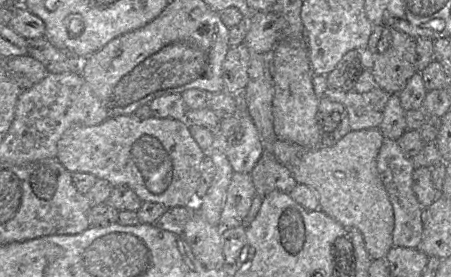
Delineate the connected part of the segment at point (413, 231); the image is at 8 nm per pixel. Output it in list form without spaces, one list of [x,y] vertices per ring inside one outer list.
[[[384,138],[377,156],[377,170],[394,211],[393,246],[418,248],[423,236],[426,209],[418,201],[413,191],[412,181],[415,166],[412,158],[402,152],[397,140]]]

